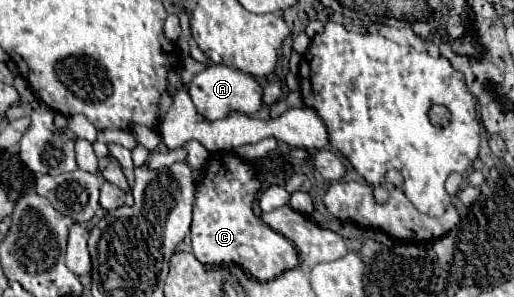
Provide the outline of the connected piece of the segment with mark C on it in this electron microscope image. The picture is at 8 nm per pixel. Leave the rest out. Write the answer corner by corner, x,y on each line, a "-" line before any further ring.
230,151
212,153
202,181
196,185
196,205
192,219
192,251
204,265
236,263
258,281
268,281
300,265
296,247
282,233
270,229
252,211
252,201
260,189
250,165

